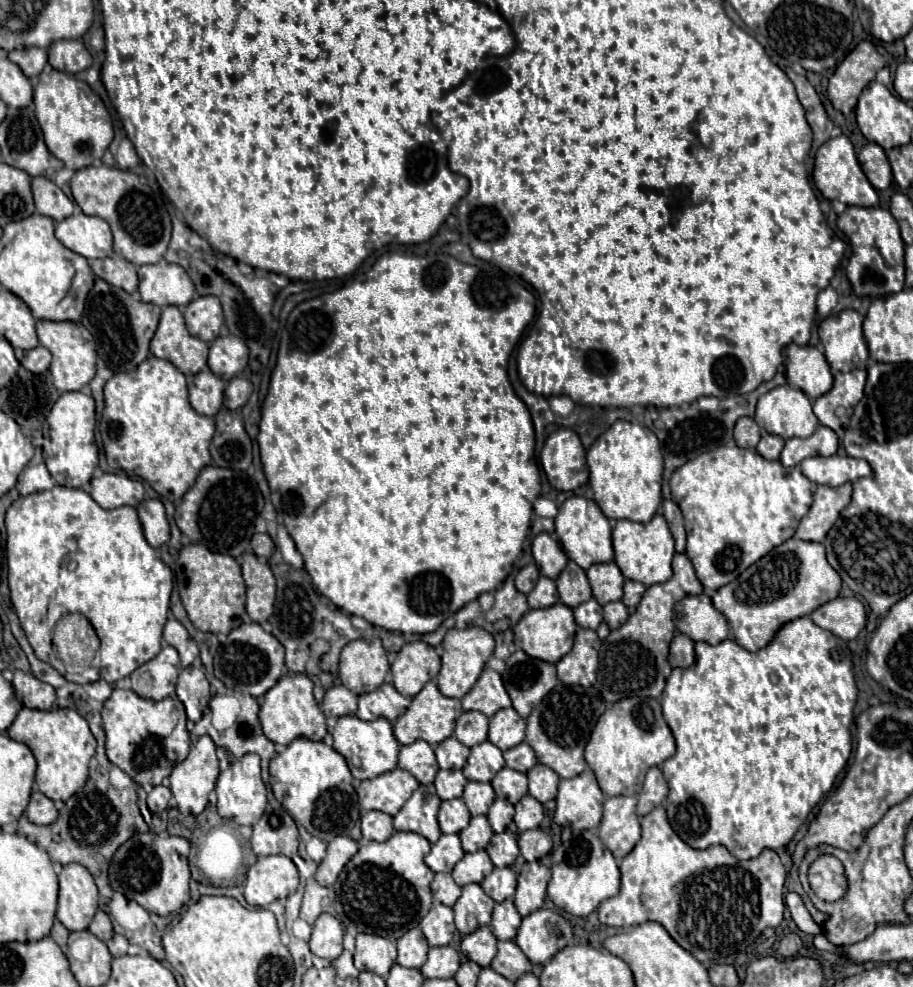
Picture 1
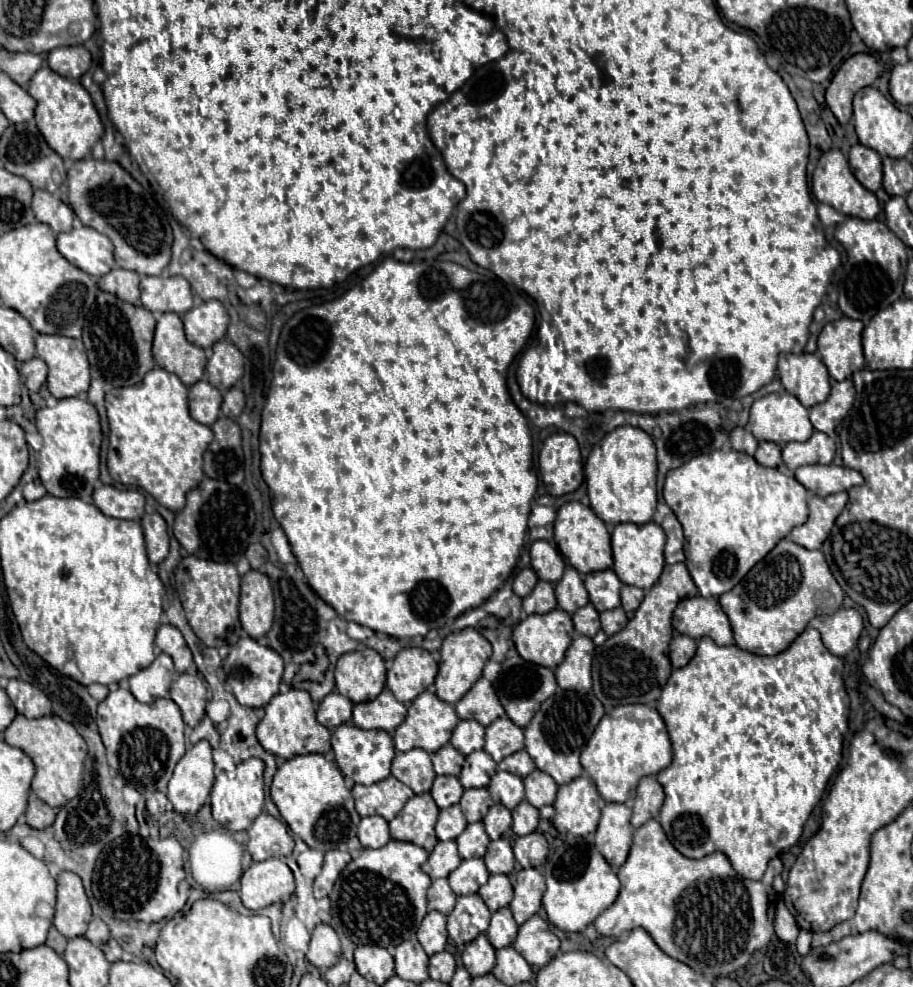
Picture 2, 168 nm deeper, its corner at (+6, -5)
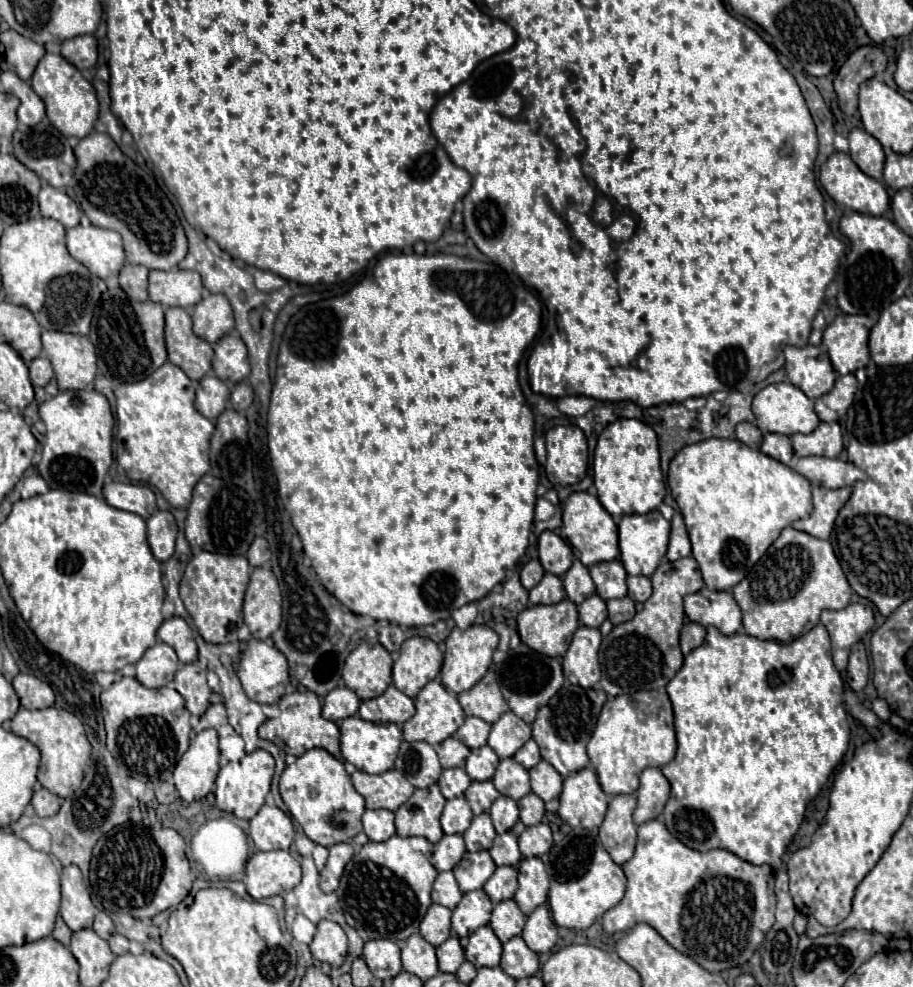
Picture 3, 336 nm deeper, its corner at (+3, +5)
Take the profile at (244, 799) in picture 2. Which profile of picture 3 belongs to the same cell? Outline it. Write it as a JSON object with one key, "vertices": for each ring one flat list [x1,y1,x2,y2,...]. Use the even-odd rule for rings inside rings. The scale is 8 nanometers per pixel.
{"vertices":[[255,750,239,760,237,768,233,764,225,764,217,774,217,808,223,812,231,812,237,818,251,820,259,808,265,804,265,796,271,788,271,776,275,772,275,760,267,750]]}

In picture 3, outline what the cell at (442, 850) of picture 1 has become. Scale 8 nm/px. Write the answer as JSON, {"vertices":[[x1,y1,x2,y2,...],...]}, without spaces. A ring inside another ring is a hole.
{"vertices":[[453,834,453,836,443,836,433,850,431,856,431,864,435,866,437,872,445,872,445,870,453,870,453,866,463,858,465,854,465,844,463,844,463,836,461,834]]}

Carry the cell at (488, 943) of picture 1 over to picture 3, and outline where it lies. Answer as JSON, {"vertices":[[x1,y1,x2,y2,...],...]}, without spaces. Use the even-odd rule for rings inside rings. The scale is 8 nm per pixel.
{"vertices":[[481,926,469,936,469,944,465,946,465,958,475,966,497,966,501,960,501,942,493,936,489,926]]}

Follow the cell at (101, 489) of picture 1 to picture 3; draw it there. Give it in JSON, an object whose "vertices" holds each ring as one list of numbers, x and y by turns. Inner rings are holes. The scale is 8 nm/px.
{"vertices":[[109,482,103,486,103,496,113,508,139,514,145,520,157,510,155,494,149,486]]}

